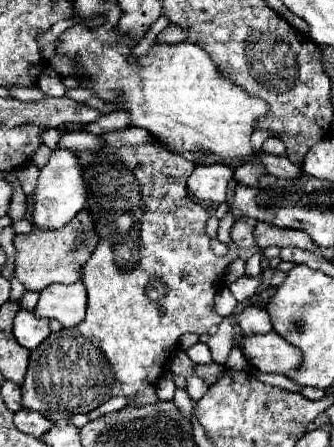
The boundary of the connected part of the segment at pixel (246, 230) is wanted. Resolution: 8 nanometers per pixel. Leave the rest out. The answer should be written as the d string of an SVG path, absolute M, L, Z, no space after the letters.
M241 216L235 220L233 228L231 228L231 240L239 246L239 248L251 248L255 244L253 240L253 228L255 228L257 220L251 220L249 216Z

